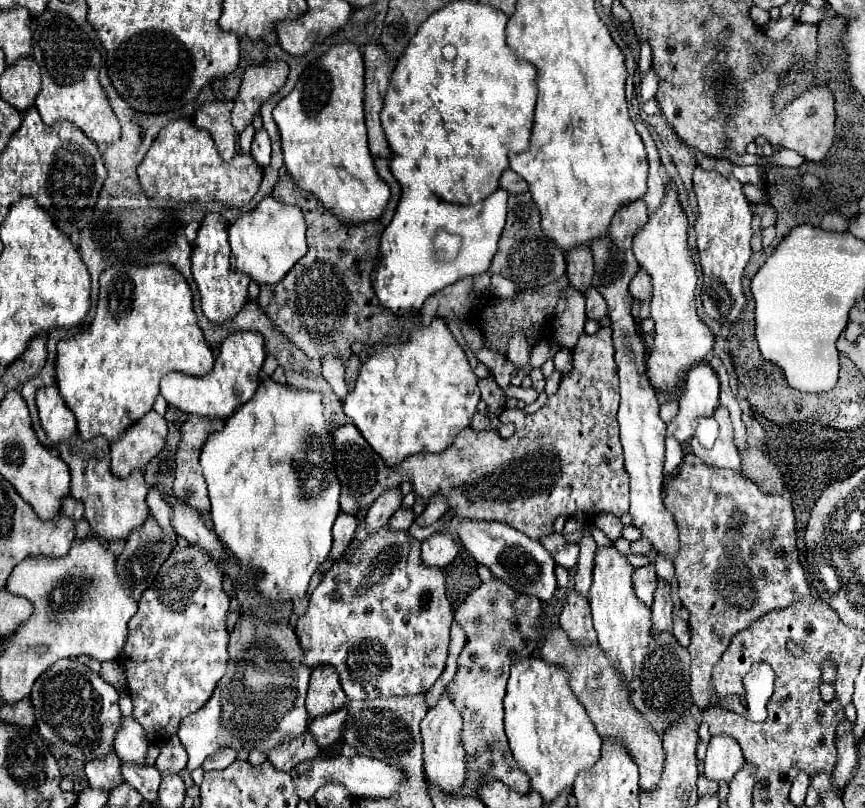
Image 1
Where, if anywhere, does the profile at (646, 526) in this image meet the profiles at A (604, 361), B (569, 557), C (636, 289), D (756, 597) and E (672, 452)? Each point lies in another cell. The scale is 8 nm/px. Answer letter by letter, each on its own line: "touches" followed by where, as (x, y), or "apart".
A: touches (617, 419)
B: apart
C: touches (630, 282)
D: touches (672, 517)
E: touches (663, 458)

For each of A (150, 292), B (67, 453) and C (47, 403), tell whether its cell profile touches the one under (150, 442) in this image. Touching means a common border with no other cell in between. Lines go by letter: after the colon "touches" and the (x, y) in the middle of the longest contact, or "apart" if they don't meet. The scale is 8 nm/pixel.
A: touches (131, 427)
B: touches (113, 473)
C: apart

